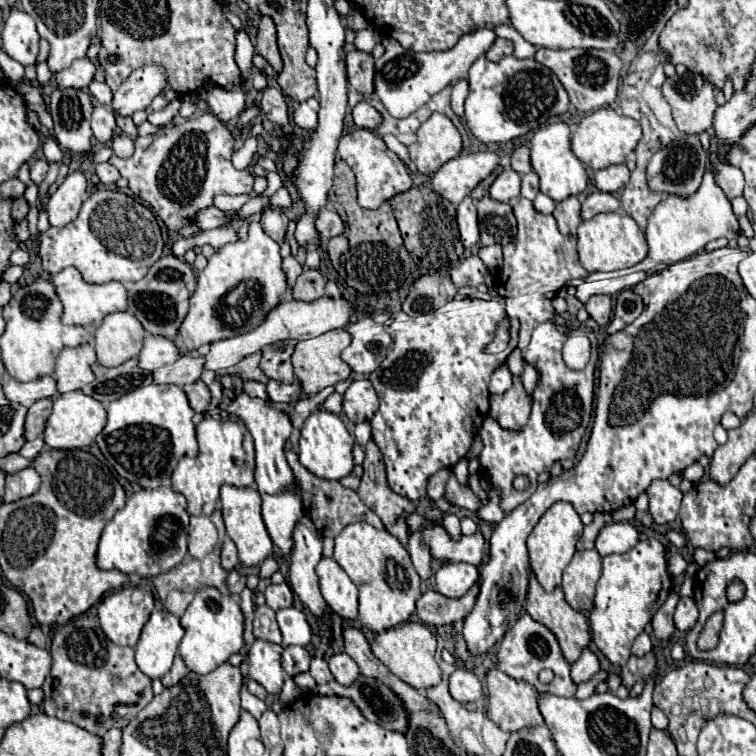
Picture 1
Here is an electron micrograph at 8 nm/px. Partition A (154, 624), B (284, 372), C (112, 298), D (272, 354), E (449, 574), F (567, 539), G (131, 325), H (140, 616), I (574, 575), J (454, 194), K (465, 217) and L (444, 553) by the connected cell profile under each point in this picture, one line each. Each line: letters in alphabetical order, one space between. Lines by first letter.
A
B D
C
E
F
G
H
I
J
K
L

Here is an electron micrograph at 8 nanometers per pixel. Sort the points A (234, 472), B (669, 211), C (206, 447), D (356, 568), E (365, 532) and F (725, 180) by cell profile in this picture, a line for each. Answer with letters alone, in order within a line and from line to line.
A C
B
D E
F

